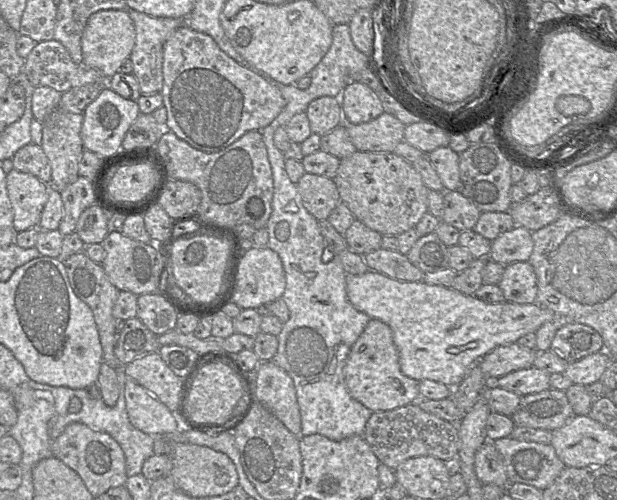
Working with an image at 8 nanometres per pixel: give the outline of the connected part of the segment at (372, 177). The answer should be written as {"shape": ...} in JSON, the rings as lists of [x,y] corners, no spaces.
{"shape":[[[357,150],[341,159],[333,180],[355,219],[382,235],[398,236],[413,229],[428,212],[428,188],[412,164],[395,153]]]}

